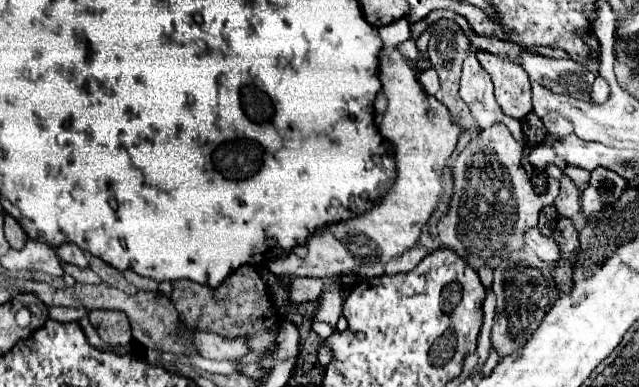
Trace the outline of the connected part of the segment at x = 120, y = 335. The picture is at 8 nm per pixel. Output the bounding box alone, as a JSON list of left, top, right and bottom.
[89,310,133,346]

